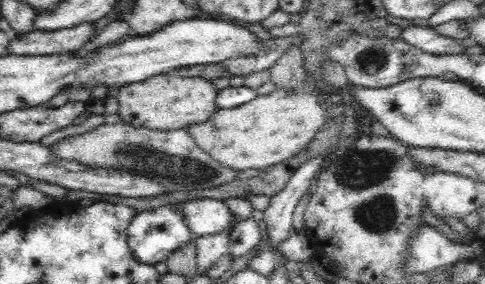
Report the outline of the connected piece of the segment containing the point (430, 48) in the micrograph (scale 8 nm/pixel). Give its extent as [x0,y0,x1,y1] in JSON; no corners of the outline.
[400,25,466,56]

